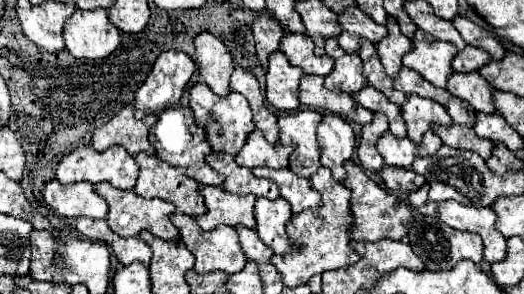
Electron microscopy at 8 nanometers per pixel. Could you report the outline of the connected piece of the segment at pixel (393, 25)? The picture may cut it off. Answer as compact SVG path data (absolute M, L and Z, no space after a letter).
M389 18L387 30L389 30L389 36L383 38L383 40L377 44L377 50L379 50L381 62L383 62L385 70L387 70L387 74L389 74L391 78L395 78L395 76L399 74L399 68L403 66L403 64L401 64L403 54L407 54L413 44L409 42L407 36L401 34L397 20Z

